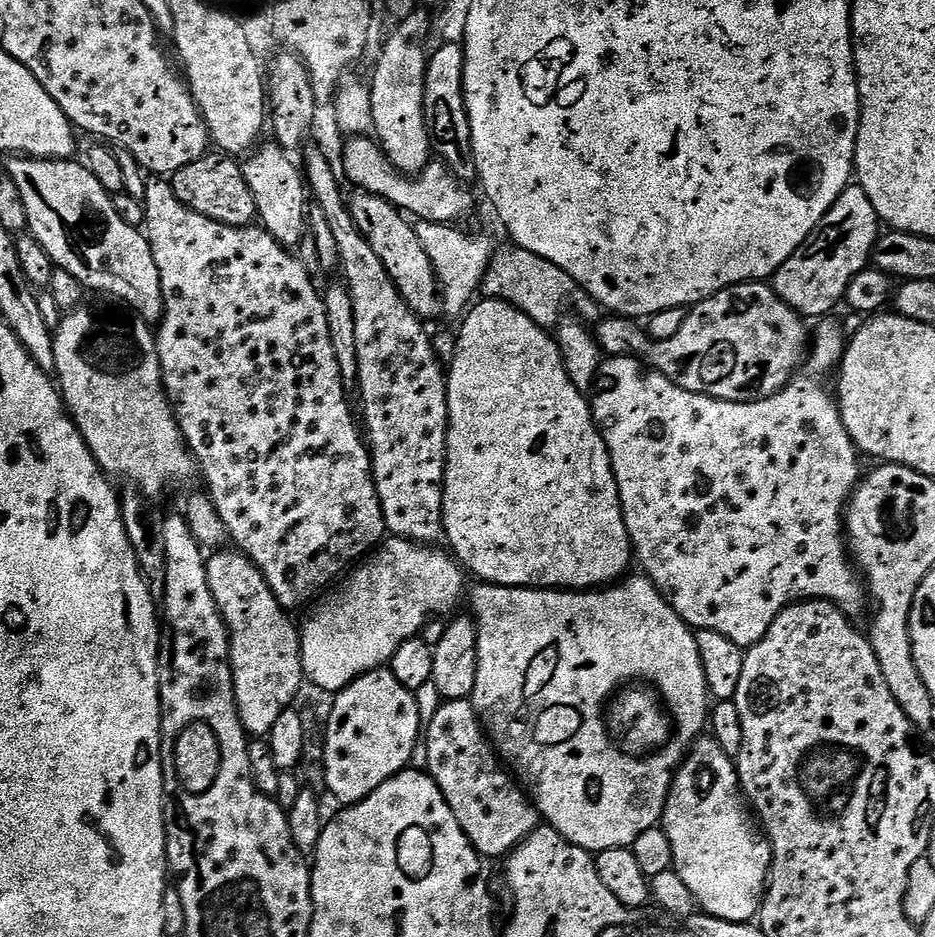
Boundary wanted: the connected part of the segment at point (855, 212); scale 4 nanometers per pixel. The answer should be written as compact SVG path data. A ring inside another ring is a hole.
M849 186L825 214L819 231L771 277L770 287L801 316L827 317L828 311L847 297L852 279L869 267L872 248L881 232L882 221L866 190Z

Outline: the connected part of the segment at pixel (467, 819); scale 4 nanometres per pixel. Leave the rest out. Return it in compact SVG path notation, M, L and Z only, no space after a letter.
M471 699L441 703L434 718L427 721L422 756L423 752L428 759L428 775L442 790L458 826L462 826L466 838L481 857L507 857L535 828L541 827L542 817L536 805L502 767Z

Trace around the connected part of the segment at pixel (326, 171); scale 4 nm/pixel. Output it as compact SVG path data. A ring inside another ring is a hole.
M307 148L303 149L303 152L305 151L304 164L302 163L302 172L306 177L306 188L311 199L312 196L316 199L314 201L315 207L320 208L326 220L330 222L330 231L334 233L334 242L338 242L338 254L340 255L338 268L339 271L344 271L342 280L348 292L352 295L354 342L358 350L358 374L356 378L358 389L360 388L360 400L364 403L364 420L362 416L362 424L366 429L366 443L372 457L372 480L376 484L376 493L382 506L384 526L393 537L401 540L415 540L418 544L432 546L437 543L436 539L441 539L444 536L444 475L446 474L446 462L448 461L448 381L446 379L446 368L445 365L440 365L440 360L436 357L436 348L432 345L431 338L424 333L425 325L420 317L413 314L408 303L402 298L402 294L398 294L394 282L386 274L386 266L382 266L382 258L378 258L378 254L374 254L370 242L366 242L366 238L358 230L358 226L352 217L351 207L346 203L346 196L344 200L343 194L340 193L340 184L336 181L336 172L332 169L327 154L320 148Z

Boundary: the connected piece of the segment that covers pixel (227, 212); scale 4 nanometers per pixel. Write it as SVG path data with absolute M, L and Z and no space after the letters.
M209 154L190 162L190 166L182 166L182 170L172 173L170 183L185 206L214 222L242 228L257 219L254 194L246 184L243 167L227 154Z

